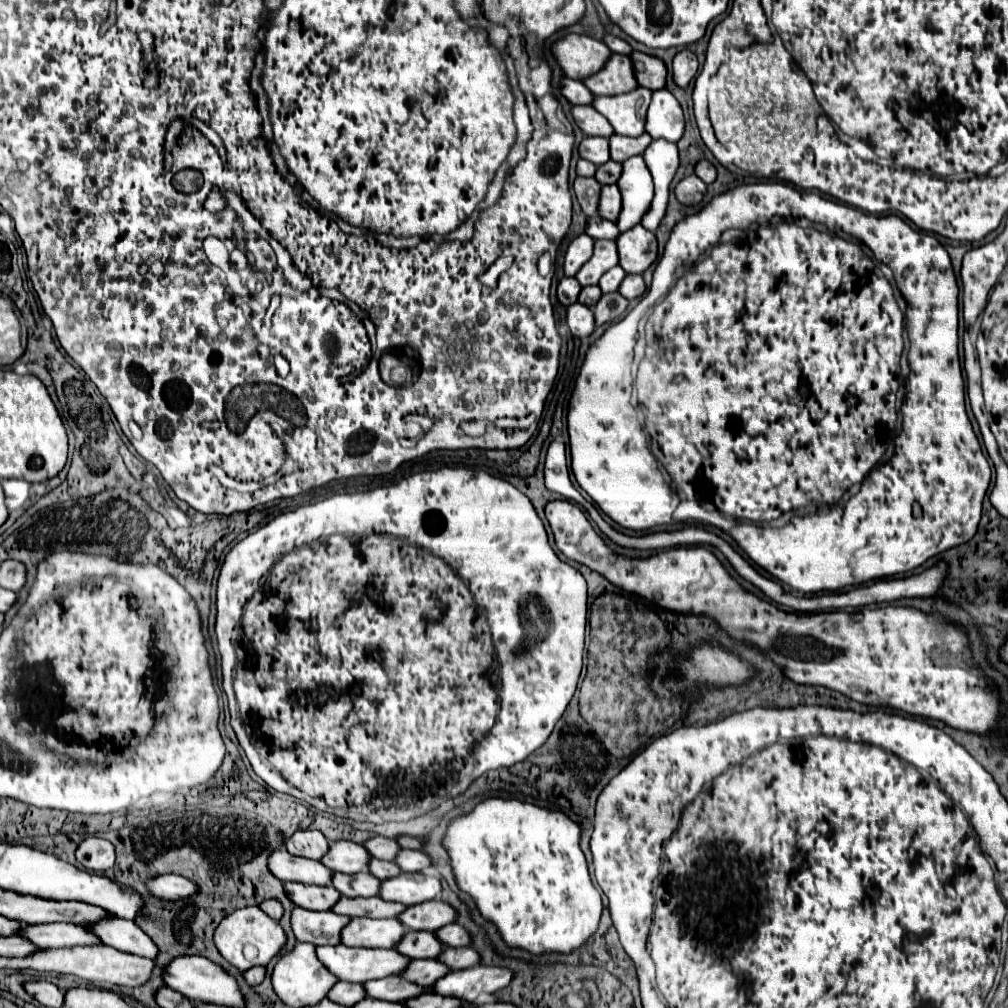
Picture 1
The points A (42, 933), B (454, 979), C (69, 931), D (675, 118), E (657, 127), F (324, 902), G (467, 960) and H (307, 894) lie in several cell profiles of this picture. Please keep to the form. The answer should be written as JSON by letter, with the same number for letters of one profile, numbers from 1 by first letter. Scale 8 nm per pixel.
{"A":1,"B":2,"C":1,"D":3,"E":3,"F":4,"G":5,"H":4}

